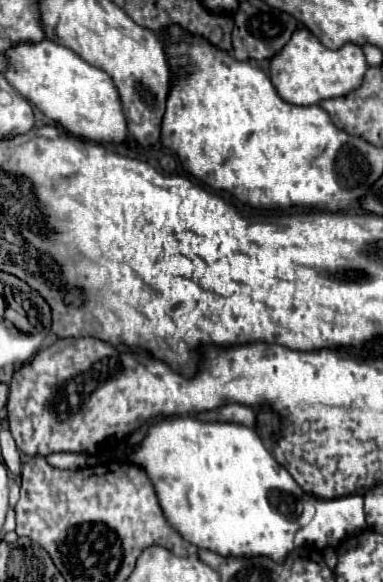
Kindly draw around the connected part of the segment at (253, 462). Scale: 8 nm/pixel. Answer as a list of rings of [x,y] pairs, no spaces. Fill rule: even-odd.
[[[178,416],[154,424],[140,448],[132,452],[128,460],[148,472],[172,528],[184,540],[196,544],[198,548],[208,548],[220,556],[268,556],[280,564],[280,560],[286,560],[292,550],[304,544],[314,544],[324,550],[328,546],[338,546],[350,534],[366,528],[362,510],[364,500],[360,494],[338,500],[320,500],[306,494],[292,480],[288,470],[274,460],[272,452],[264,446],[254,428],[242,424],[200,422],[192,416]],[[304,502],[310,502],[316,508],[316,514],[308,524],[300,524]]]

